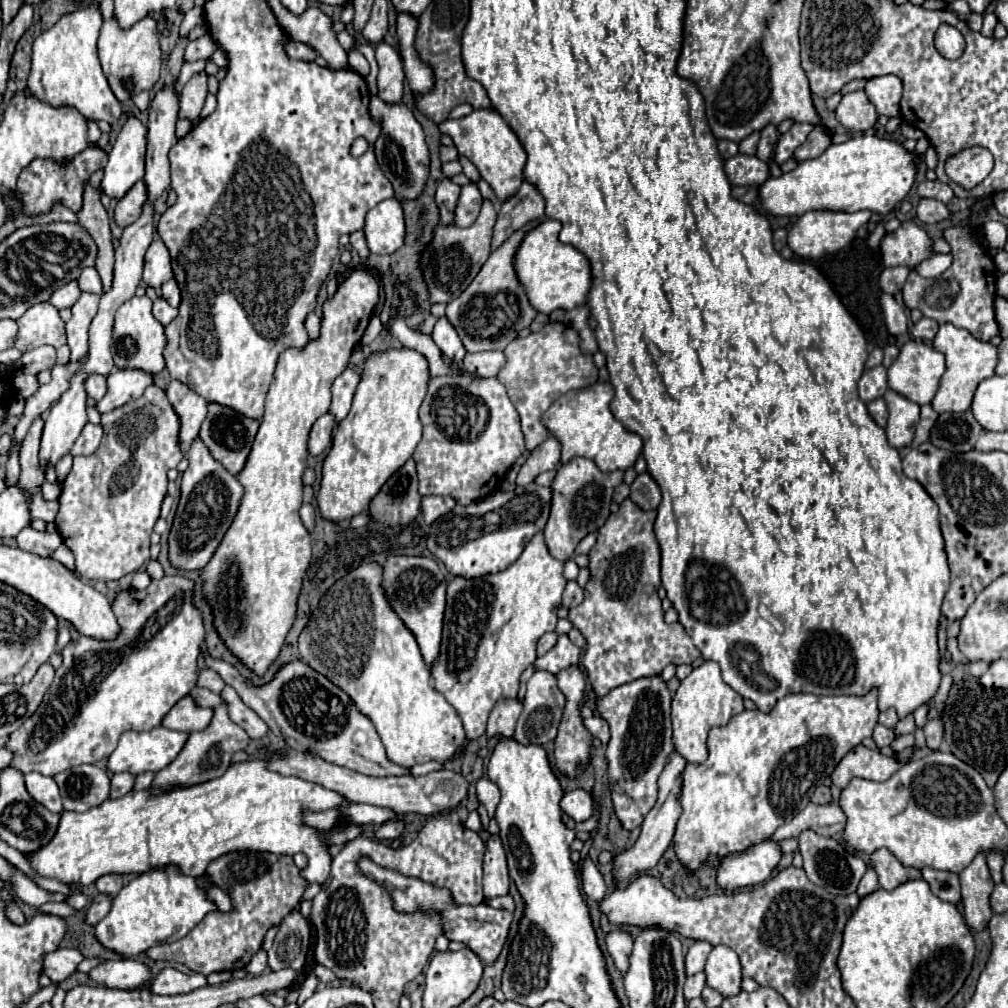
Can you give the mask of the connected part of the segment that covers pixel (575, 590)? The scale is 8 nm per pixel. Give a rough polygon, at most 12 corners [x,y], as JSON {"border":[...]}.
{"border":[[568,581],[562,605],[566,609],[580,605],[584,587]]}

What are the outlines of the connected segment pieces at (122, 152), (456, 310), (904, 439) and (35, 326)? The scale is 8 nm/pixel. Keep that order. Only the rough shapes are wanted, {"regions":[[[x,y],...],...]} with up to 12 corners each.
{"regions":[[[128,115],[100,187],[120,199],[144,177],[146,125]],[[532,221],[446,305],[466,351],[506,349],[538,311],[514,253]],[[892,389],[886,435],[896,449],[914,439],[920,407]],[[38,303],[18,319],[16,349],[64,343],[54,305]]]}

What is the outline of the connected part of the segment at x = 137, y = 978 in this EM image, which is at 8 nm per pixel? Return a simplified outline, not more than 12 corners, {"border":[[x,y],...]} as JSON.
{"border":[[136,959],[104,961],[90,977],[112,989],[142,987],[152,979]]}

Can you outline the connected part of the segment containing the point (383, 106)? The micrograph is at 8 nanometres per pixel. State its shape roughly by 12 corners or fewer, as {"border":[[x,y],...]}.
{"border":[[372,97],[374,153],[400,201],[424,189],[430,153],[404,103]]}

